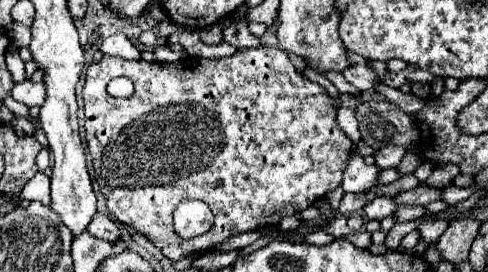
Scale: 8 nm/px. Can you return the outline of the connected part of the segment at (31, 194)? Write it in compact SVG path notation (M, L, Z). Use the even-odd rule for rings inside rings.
M36 172L32 180L26 182L26 186L22 188L22 198L26 200L38 200L42 204L50 204L50 178L42 172Z

